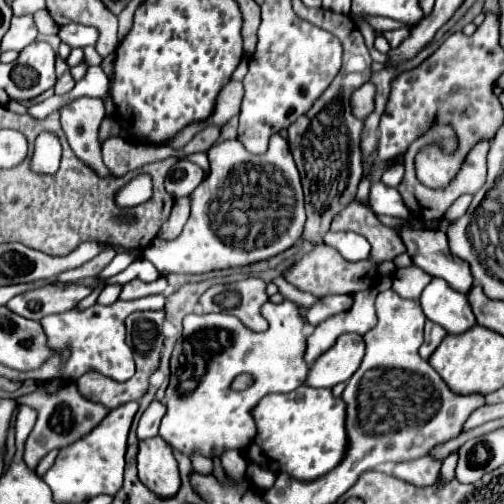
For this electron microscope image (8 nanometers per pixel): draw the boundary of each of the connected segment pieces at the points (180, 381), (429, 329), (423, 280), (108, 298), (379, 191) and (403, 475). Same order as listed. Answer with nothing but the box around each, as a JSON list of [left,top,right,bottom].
[[159,299,307,457],[419,320,447,359],[393,267,431,301],[97,285,121,305],[369,185,409,217],[393,457,441,489]]

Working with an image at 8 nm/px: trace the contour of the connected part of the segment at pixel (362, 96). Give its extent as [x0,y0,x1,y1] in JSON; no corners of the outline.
[351,81,375,119]

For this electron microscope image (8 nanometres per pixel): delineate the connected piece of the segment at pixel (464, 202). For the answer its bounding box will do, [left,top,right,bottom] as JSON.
[445,195,473,219]

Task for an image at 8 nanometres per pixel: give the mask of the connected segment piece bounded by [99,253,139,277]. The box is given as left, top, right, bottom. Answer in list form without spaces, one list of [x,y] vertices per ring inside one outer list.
[[[119,253],[101,273],[99,277],[111,277],[111,275],[117,275],[119,271],[123,271],[125,267],[129,267],[135,259],[139,259],[135,253]]]

